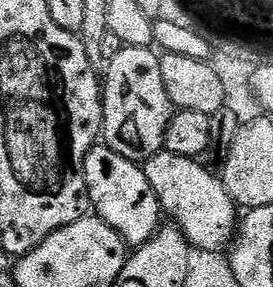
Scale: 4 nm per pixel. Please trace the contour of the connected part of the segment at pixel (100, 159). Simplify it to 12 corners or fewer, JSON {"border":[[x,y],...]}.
{"border":[[105,144],[84,160],[89,205],[143,246],[164,211],[145,169]]}

